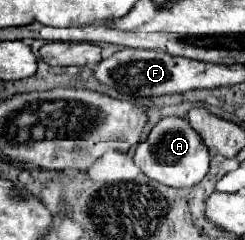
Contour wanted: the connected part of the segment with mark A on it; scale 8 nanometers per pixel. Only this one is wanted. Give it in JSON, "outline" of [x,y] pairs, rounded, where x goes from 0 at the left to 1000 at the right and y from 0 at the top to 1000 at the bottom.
{"outline":[[[669,488],[653,496],[604,579],[555,613],[547,679],[571,696],[571,713],[686,779],[792,779],[808,771],[833,729],[849,721],[849,613],[824,596],[816,563],[776,529],[776,513],[743,488]]]}

